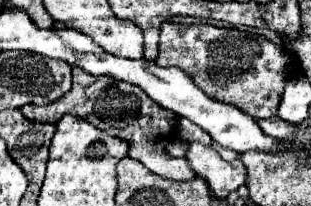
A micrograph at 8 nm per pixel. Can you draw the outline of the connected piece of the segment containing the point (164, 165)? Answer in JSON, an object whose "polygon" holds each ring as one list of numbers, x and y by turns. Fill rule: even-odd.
{"polygon":[[72,68,72,72,74,86,66,96,62,96,62,100,56,100,46,106,24,106,24,116,30,120,42,120,50,124,56,124,64,114,78,116,96,126,98,130,110,132,110,136,124,138,130,144,128,156,140,160,154,174,178,182,194,178,194,172,190,172,190,166,184,158,172,158,166,154,166,144,174,140,174,112,168,112,162,106,154,104,150,96,146,96,140,88,134,88,130,84,106,80,106,76,90,76,88,72,82,72,82,68]]}

